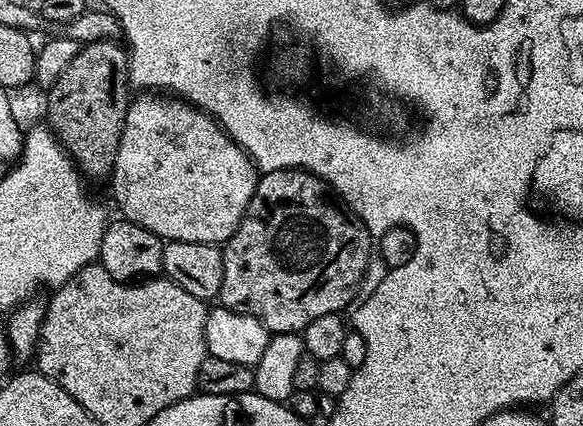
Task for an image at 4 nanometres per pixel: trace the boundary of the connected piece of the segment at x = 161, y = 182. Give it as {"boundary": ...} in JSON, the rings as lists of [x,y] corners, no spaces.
{"boundary":[[[144,93],[141,95],[144,95],[141,99],[133,98],[129,102],[126,121],[122,129],[122,137],[118,145],[118,153],[114,157],[114,165],[110,172],[112,195],[116,198],[116,207],[120,210],[119,214],[123,218],[129,219],[132,223],[137,223],[146,229],[150,229],[150,233],[154,233],[158,238],[165,241],[198,241],[199,243],[215,243],[217,245],[227,243],[231,235],[238,229],[238,225],[250,205],[250,197],[254,197],[254,189],[256,188],[256,180],[258,178],[256,164],[237,145],[235,139],[231,139],[221,129],[220,124],[207,111],[199,107],[194,107],[191,103],[179,97],[165,97],[160,93]]]}

